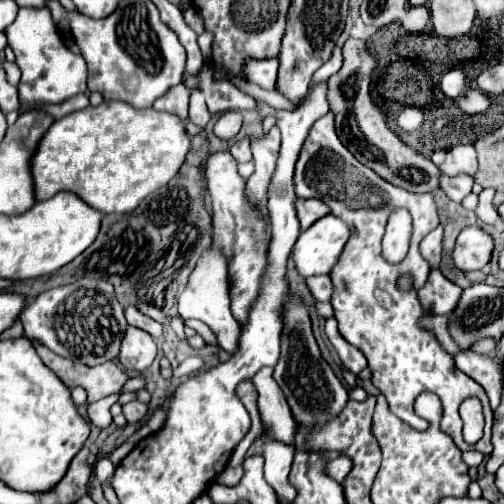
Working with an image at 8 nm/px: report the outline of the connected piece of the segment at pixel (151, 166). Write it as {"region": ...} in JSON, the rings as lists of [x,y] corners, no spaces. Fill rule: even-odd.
{"region":[[[104,100],[100,106],[88,106],[54,120],[40,138],[30,158],[34,200],[42,202],[66,190],[102,214],[124,214],[162,184],[166,186],[188,150],[190,136],[178,116]]]}

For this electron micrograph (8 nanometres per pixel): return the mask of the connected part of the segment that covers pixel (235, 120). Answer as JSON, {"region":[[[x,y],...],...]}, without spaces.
{"region":[[[224,112],[216,124],[214,124],[214,134],[218,138],[232,138],[234,130],[240,130],[242,126],[242,116],[240,112]]]}

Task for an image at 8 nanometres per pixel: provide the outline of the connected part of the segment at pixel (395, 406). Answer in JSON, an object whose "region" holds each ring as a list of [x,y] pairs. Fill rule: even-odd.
{"region":[[[330,112],[312,124],[308,138],[304,140],[294,168],[294,190],[298,198],[322,200],[334,216],[350,226],[350,240],[346,242],[336,266],[330,272],[334,284],[334,318],[338,320],[342,338],[362,350],[368,358],[372,382],[386,396],[390,410],[413,428],[427,430],[430,423],[414,414],[414,400],[420,392],[434,392],[442,402],[440,428],[452,436],[454,444],[462,452],[474,448],[482,454],[488,454],[494,418],[484,388],[464,372],[456,370],[452,356],[440,348],[438,340],[430,332],[424,330],[422,334],[416,324],[418,318],[426,314],[418,302],[416,292],[426,284],[426,278],[430,274],[428,262],[422,258],[418,244],[430,230],[438,226],[438,212],[432,194],[410,194],[406,190],[398,190],[384,178],[378,178],[378,174],[374,174],[370,168],[358,164],[358,160],[338,140],[334,130],[334,114]],[[398,206],[406,206],[410,210],[414,226],[408,256],[400,264],[390,264],[382,256],[382,236],[390,212]],[[404,274],[412,276],[410,290],[398,288],[398,278]],[[470,396],[482,402],[486,420],[484,436],[474,446],[464,442],[462,418],[458,414],[462,400]]]}

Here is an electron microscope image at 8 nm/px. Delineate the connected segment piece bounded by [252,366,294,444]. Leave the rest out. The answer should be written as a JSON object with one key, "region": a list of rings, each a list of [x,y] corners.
{"region":[[[264,366],[252,378],[252,382],[258,390],[258,410],[276,438],[284,438],[284,442],[294,444],[292,410],[286,404],[286,398],[282,394],[280,386],[272,378],[272,372],[274,372],[274,368]]]}

